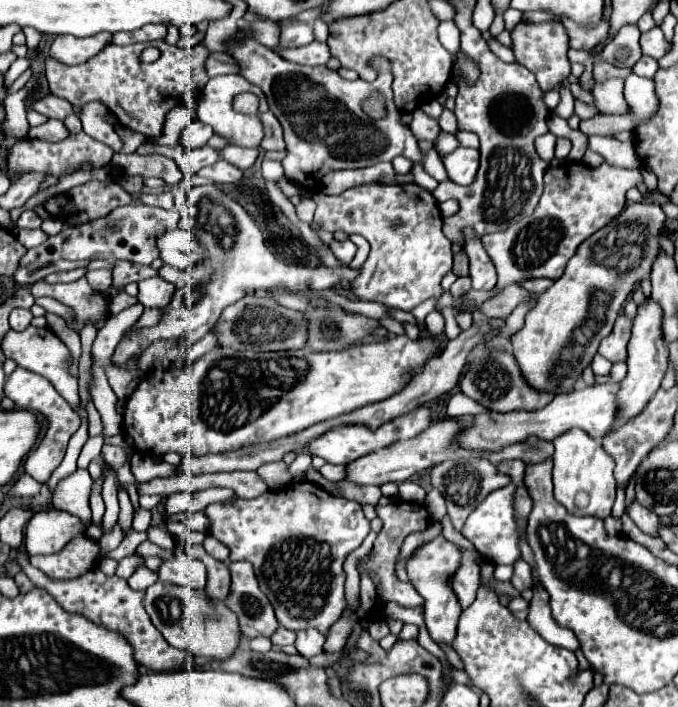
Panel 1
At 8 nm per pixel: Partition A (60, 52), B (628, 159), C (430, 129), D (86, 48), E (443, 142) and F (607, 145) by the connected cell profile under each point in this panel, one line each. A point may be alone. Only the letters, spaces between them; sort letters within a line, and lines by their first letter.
A D
B F
C
E

